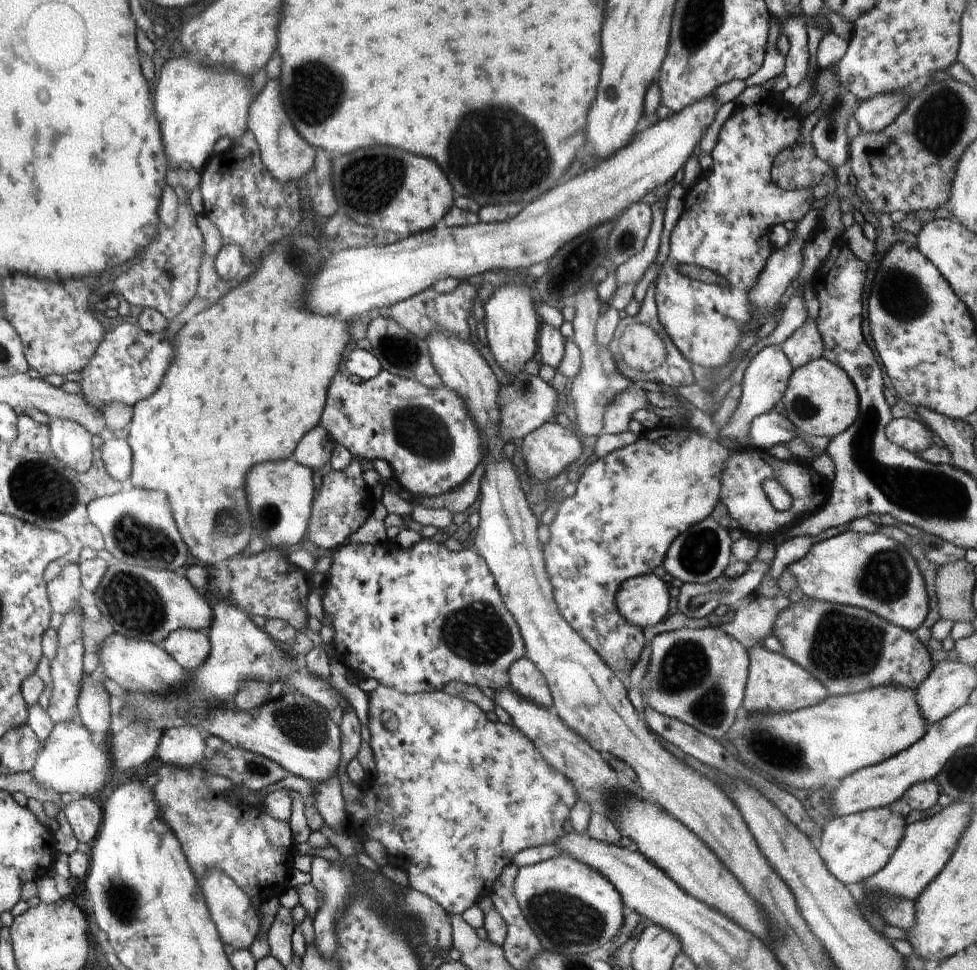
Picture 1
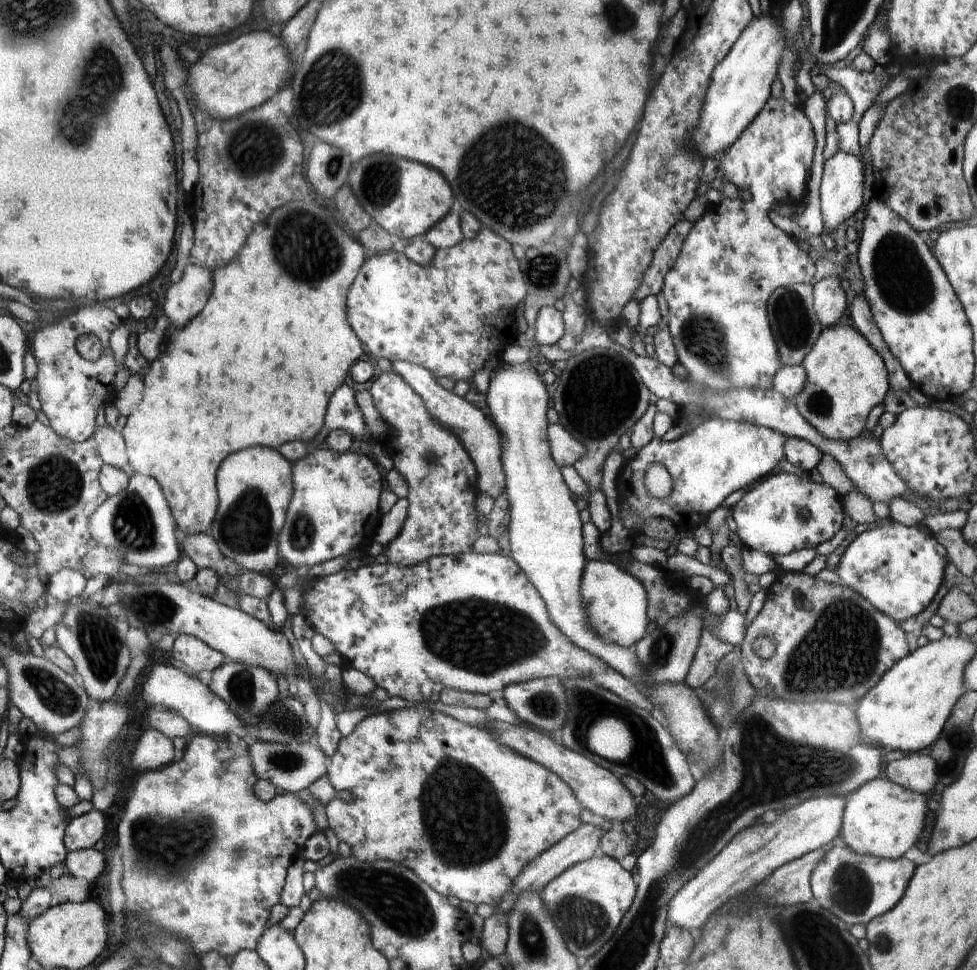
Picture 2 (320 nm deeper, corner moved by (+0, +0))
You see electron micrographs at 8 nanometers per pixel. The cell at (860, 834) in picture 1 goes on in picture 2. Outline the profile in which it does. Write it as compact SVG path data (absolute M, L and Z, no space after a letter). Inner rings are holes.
M887 776L865 782L846 798L840 835L846 846L862 854L894 860L918 842L928 807L928 795L892 782Z

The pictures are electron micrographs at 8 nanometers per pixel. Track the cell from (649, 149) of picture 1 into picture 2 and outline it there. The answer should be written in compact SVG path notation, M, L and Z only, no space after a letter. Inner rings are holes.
M762 13L752 19L730 52L716 65L700 112L699 126L693 133L693 143L705 158L732 146L766 106L788 37L789 32L777 18Z

